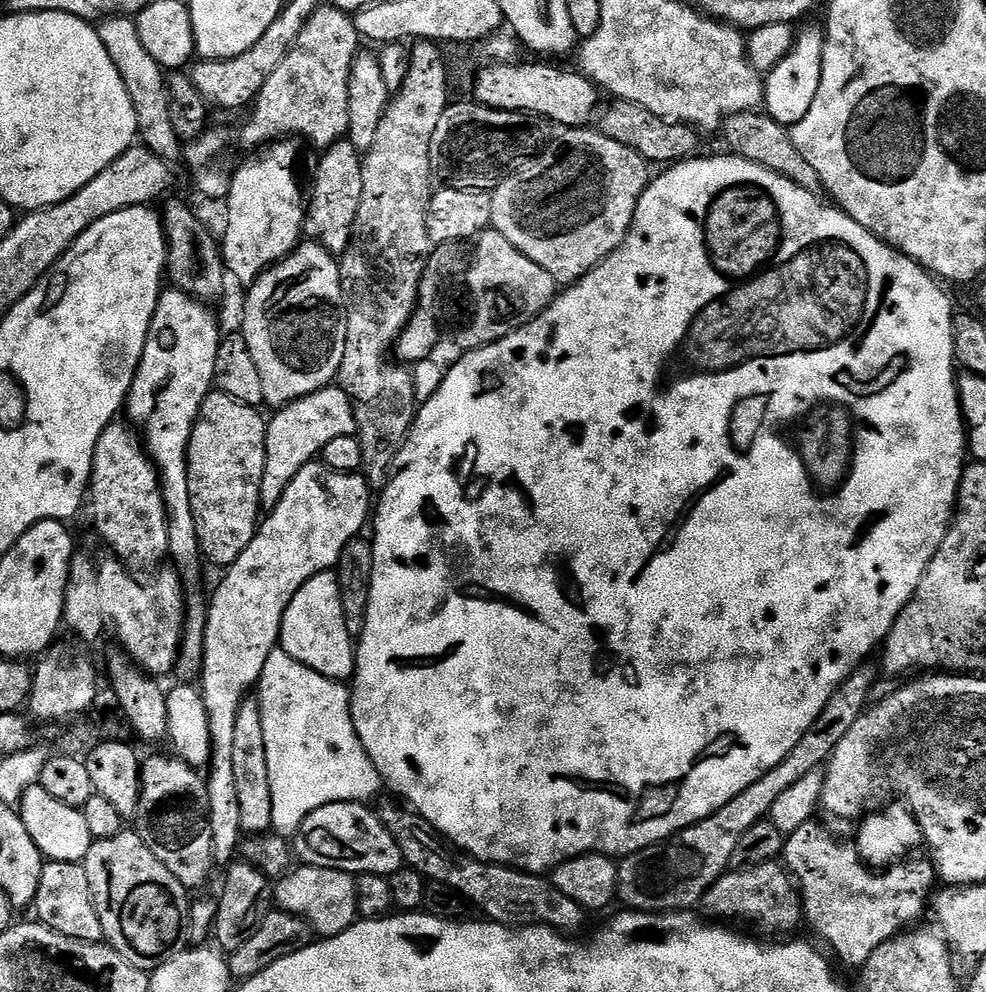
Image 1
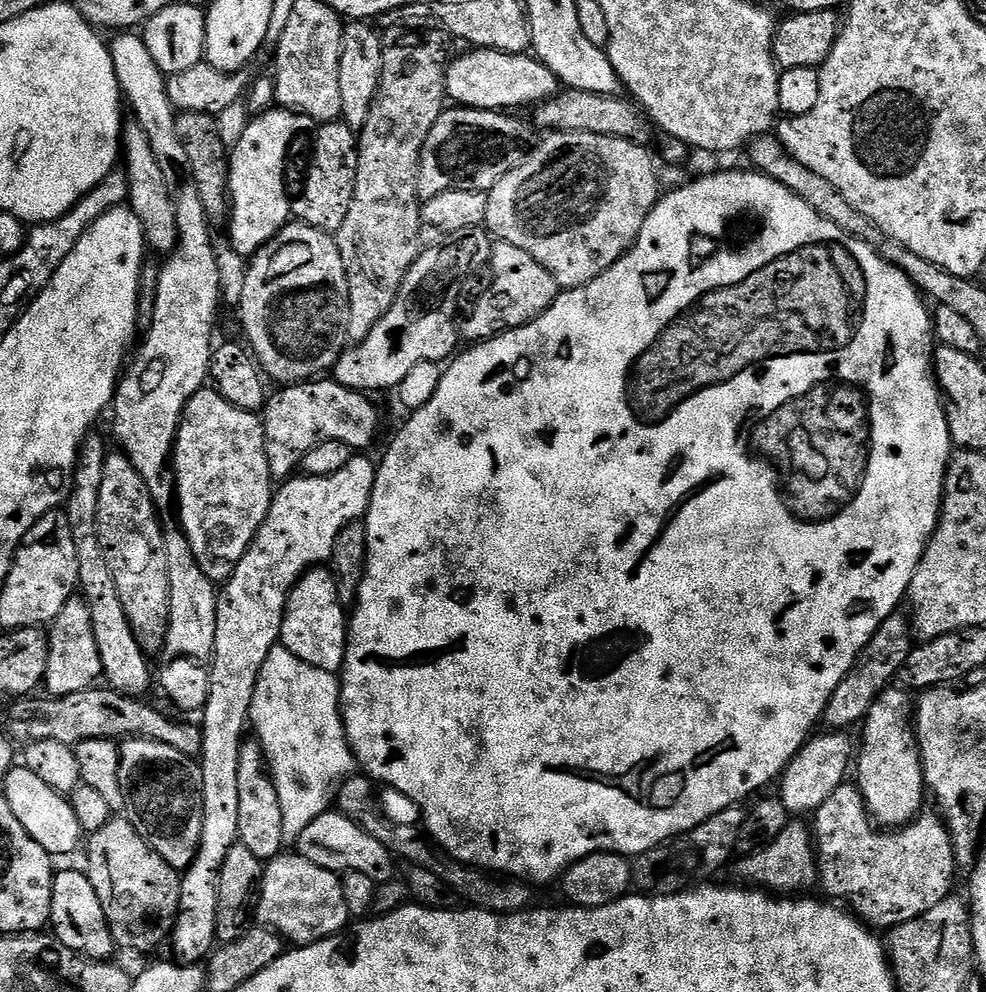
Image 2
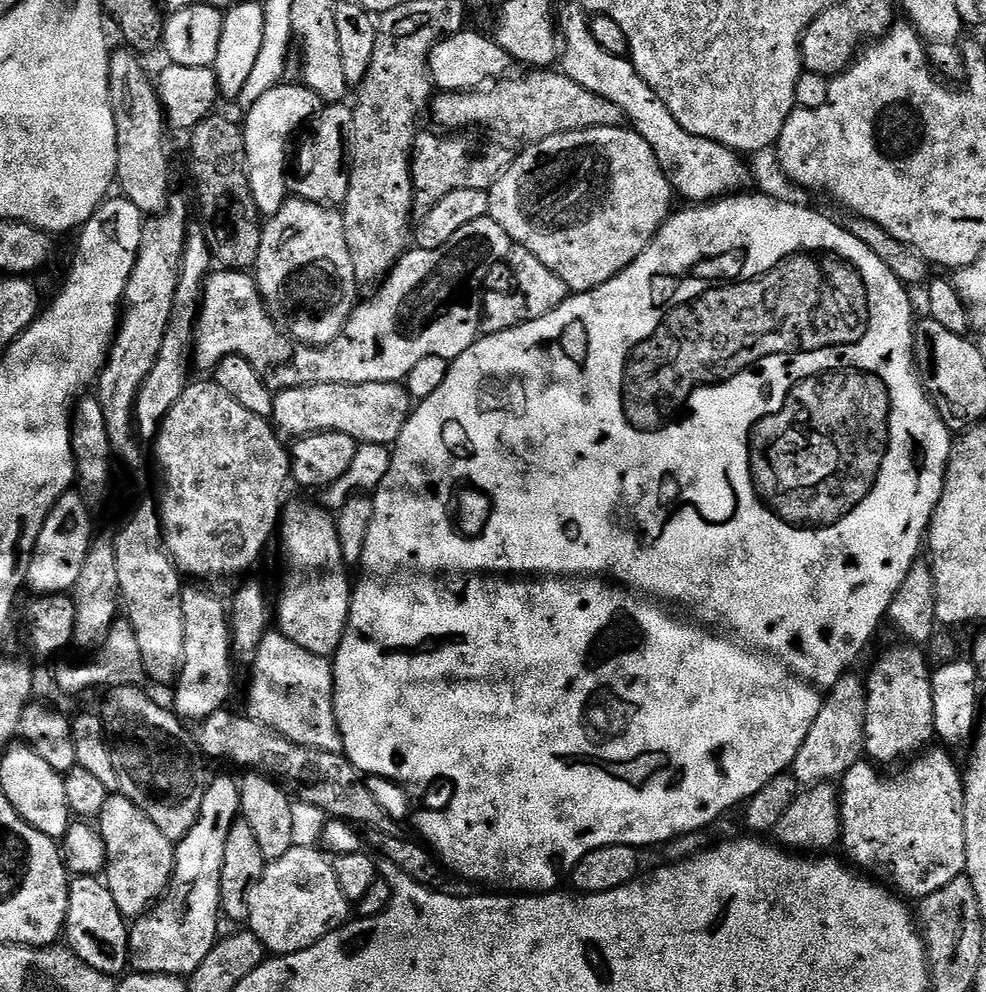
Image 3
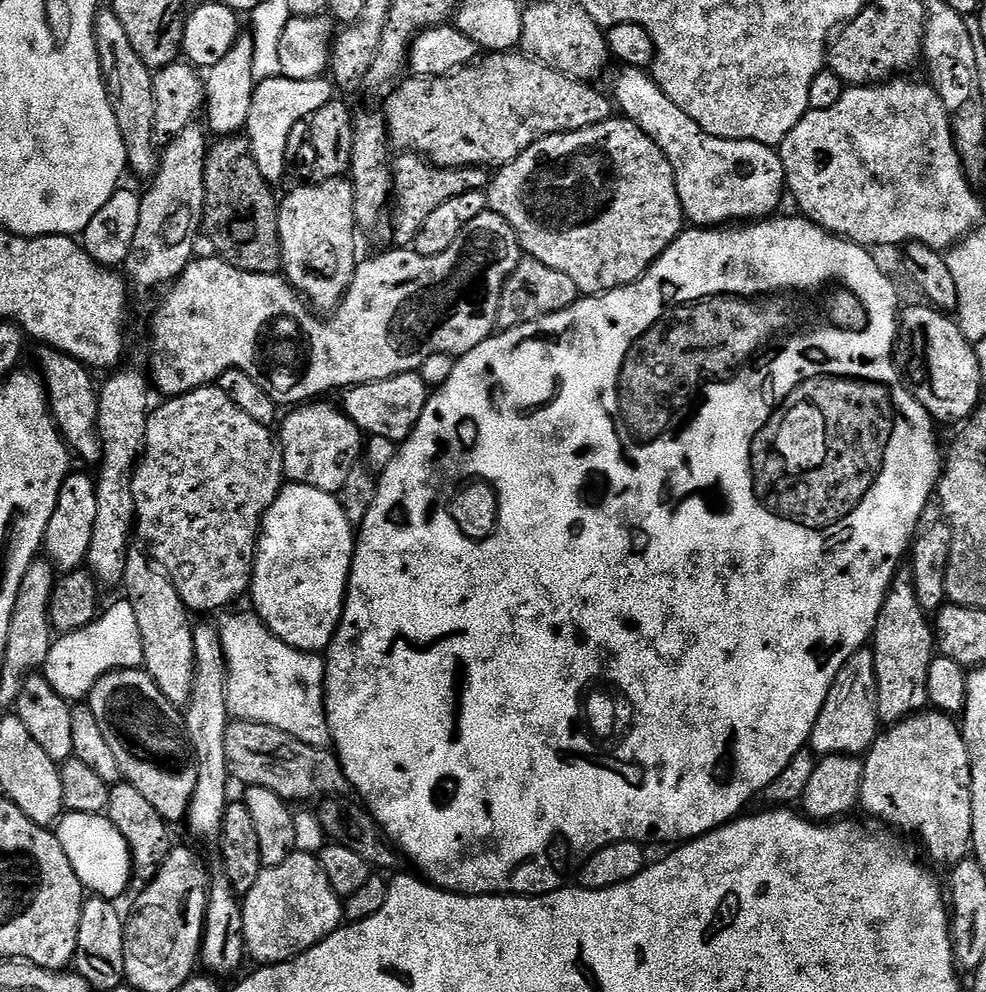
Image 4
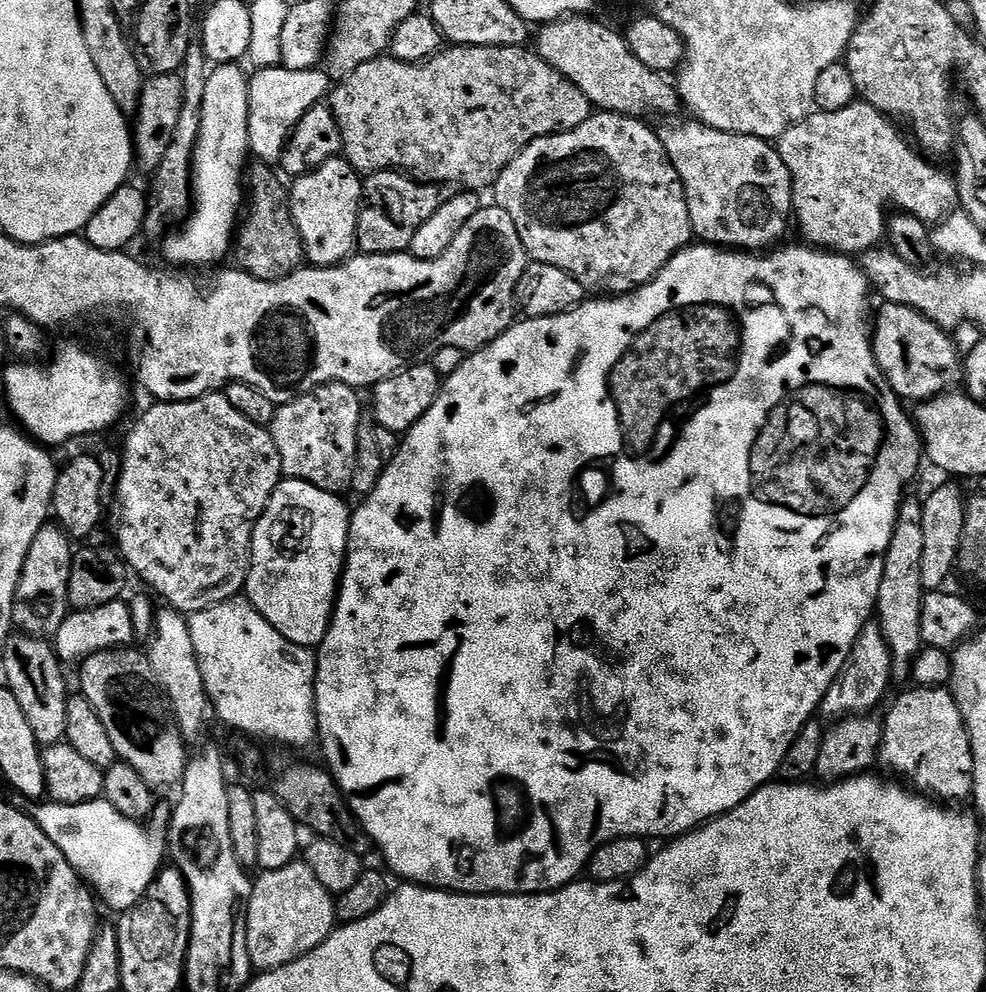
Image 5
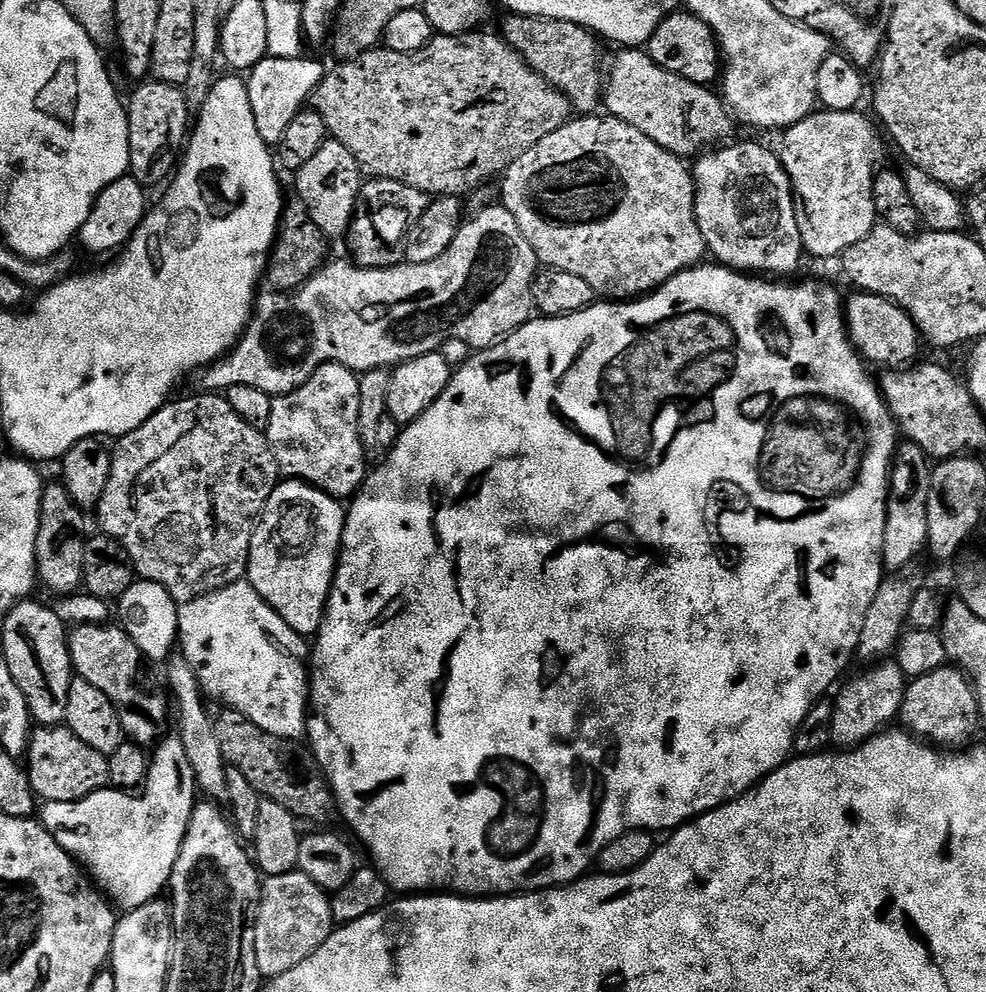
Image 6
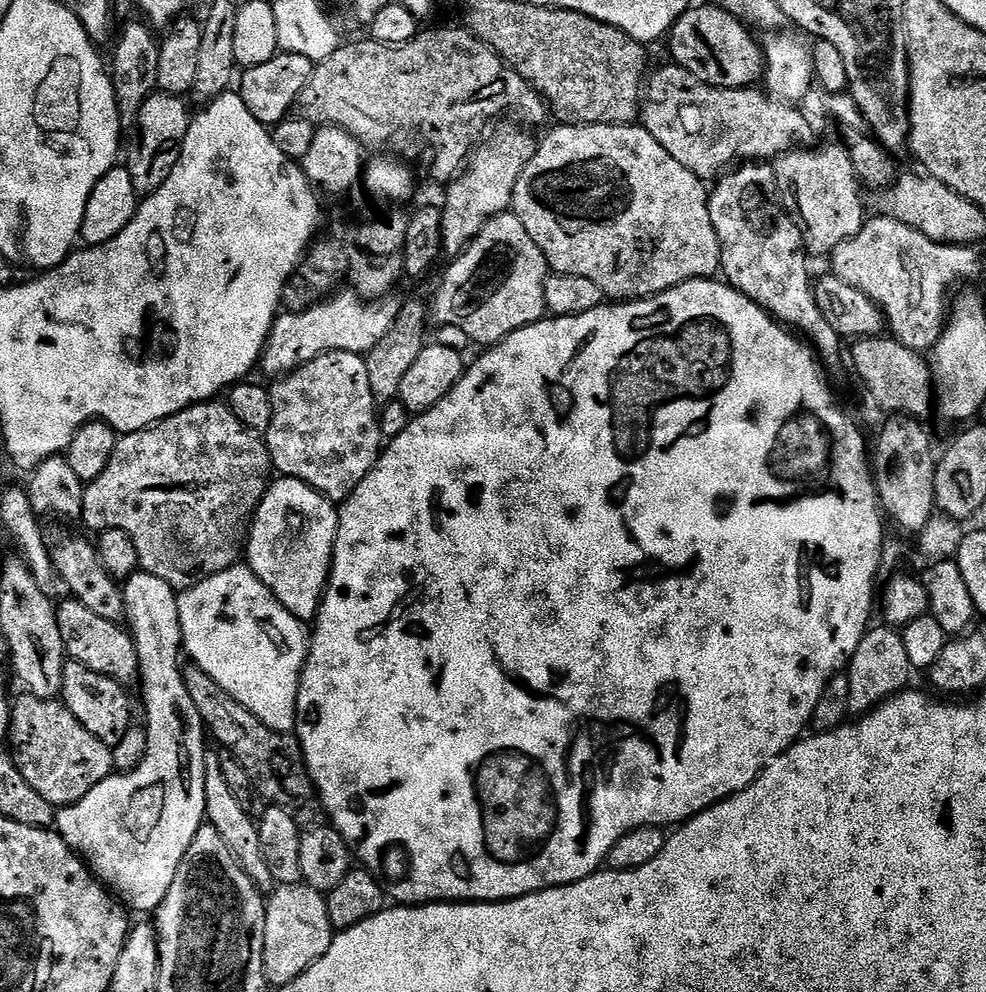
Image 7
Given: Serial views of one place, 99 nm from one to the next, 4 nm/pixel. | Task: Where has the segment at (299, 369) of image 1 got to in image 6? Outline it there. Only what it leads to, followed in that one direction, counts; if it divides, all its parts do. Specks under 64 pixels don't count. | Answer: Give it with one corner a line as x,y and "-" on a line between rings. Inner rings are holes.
330,138
322,150
318,150
318,154
314,154
314,158
310,158
310,162
306,162
306,166
295,173
294,180
295,195
306,206
314,226
318,226
318,230
322,230
322,234
329,238
343,237
352,224
356,202
360,199
362,169
354,154
350,154
342,142

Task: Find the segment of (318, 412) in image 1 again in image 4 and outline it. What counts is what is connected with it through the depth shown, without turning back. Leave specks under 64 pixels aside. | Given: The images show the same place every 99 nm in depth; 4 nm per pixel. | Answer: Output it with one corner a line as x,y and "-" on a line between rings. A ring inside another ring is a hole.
419,371
391,376
378,382
358,384
347,389
348,396
342,403
343,411
360,427
361,433
378,438
390,438
402,442
414,430
418,418
430,395
430,387
420,376

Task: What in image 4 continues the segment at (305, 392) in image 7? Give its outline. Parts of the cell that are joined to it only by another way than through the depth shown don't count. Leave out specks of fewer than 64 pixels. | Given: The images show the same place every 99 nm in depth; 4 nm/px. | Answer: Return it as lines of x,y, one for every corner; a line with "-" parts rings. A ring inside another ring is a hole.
324,402
293,407
289,411
292,413
279,421
278,443
284,459
284,475
293,484
305,484
338,494
342,486
346,486
350,470
361,459
362,433
347,412
337,405
336,409
332,404
320,403

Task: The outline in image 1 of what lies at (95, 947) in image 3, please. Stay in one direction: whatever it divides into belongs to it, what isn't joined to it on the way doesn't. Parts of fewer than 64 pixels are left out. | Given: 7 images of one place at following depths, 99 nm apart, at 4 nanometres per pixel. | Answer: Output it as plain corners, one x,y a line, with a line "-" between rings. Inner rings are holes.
66,861
45,863
42,870
42,882
38,882
34,911
36,911
35,919
39,923
70,938
78,938
82,942
104,940
102,922
98,918
98,910
90,894
90,878
86,878
83,863
69,864

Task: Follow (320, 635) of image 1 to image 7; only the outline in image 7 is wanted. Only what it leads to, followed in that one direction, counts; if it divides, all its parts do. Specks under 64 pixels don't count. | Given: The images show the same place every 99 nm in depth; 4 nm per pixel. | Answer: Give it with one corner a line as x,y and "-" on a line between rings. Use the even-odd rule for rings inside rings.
277,479
268,485
268,493
256,508
248,533
246,563
294,618
312,622
320,611
339,525
337,505
301,480

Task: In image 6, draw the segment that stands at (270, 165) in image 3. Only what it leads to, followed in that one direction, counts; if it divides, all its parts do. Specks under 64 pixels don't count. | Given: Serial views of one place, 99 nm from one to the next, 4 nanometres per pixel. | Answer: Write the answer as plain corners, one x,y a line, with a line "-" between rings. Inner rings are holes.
268,56
247,73
246,83
250,110
254,110
254,126
258,126
258,134
262,134
266,143
270,146
279,145
282,134
286,134
286,129
290,126
290,121
299,112
305,111
314,90
322,82
325,71
325,65
320,65
316,60

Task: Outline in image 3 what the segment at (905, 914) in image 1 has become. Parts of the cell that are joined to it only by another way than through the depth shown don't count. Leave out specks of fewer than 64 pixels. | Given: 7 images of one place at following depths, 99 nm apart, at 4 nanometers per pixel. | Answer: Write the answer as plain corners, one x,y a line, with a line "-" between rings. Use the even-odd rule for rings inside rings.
940,746
929,747
892,777
880,776
881,769
863,758
850,766
838,784
839,843
848,851
847,859
865,873
889,876
891,887
912,902
950,886
954,878
965,875
968,866
964,777
951,754

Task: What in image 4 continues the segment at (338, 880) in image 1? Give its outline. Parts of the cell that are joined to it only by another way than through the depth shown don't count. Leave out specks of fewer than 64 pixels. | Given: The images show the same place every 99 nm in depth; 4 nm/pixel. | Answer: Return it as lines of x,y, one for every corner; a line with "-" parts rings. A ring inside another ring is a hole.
295,851
290,858
286,858
286,862
282,862
273,868
263,867
258,874
258,882
254,882
253,888
250,889
242,898
242,930
244,931
244,946
249,957
252,956
260,966
270,964
287,964
289,960
293,960
295,956
301,956
306,950
310,950
318,942
322,942
337,928
341,927
344,920
344,910
342,907
341,897
337,896
336,891
330,886
330,878
326,878
326,870
322,870
319,859
311,852

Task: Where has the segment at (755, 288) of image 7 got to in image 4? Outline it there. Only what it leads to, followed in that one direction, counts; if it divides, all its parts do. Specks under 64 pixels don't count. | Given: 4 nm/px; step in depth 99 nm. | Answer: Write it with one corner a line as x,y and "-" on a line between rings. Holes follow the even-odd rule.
643,68
619,69
612,84
614,104
623,119
633,120
666,154
674,170
678,198
689,225
710,228
729,222
759,222
775,217
780,199
786,196
784,167
775,147
753,140
723,140
708,136
690,118
678,110
670,98

